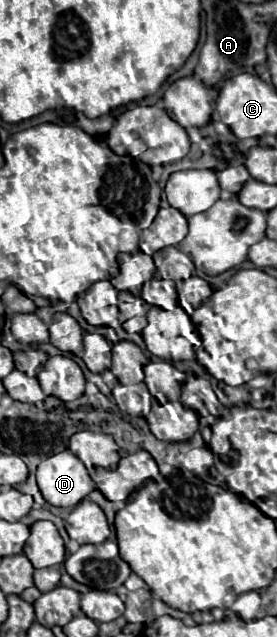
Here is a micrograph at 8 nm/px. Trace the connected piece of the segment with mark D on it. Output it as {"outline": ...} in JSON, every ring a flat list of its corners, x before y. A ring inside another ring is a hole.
{"outline":[[61,451,41,461,37,485,45,501,55,507,75,507,95,489,85,465,71,451]]}

